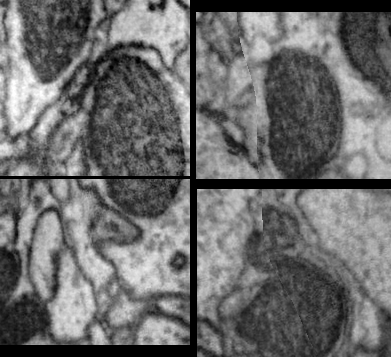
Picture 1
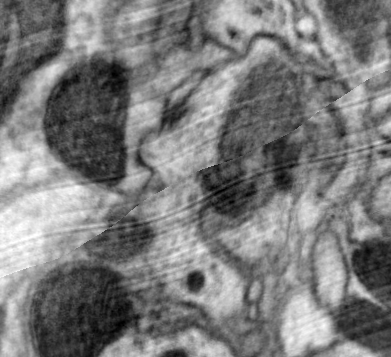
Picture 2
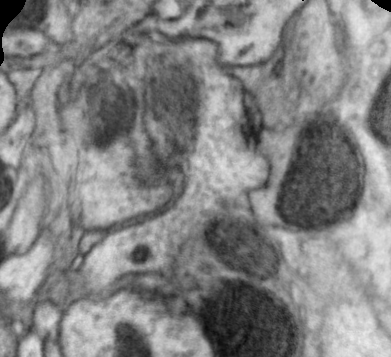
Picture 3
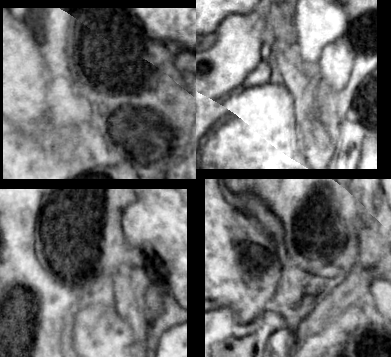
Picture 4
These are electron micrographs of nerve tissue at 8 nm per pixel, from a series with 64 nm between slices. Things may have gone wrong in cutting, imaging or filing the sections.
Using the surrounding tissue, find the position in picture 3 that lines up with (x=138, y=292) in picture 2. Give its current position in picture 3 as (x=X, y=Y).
(x=197, y=284)

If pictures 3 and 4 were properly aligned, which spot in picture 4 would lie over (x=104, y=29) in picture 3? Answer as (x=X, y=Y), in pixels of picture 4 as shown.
(x=338, y=304)

